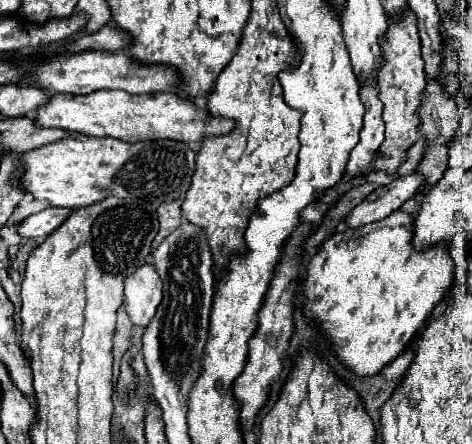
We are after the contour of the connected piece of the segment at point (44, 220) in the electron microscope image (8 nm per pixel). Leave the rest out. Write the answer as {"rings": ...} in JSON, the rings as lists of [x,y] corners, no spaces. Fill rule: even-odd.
{"rings":[[[46,208],[40,210],[28,218],[24,218],[18,224],[18,234],[24,238],[32,238],[36,242],[42,242],[50,232],[54,232],[72,210],[58,210],[58,208]]]}

